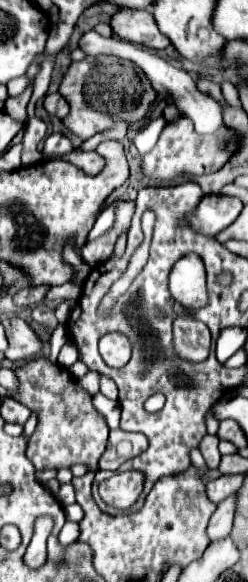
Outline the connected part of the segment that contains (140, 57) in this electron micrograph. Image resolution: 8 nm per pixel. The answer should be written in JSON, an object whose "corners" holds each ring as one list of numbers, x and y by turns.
{"corners":[[90,30,86,32,82,38,80,38,80,48,88,54,88,56,100,56,100,54,112,54,112,56,118,56,122,60,128,60,132,62,134,66,138,66,146,78,152,82,152,88,162,94,162,96,168,96,170,102,176,102,180,108,180,114,186,116,186,118,192,118,194,126,196,126,196,132,198,134,212,134,220,128,222,124,222,106,212,98,212,96,206,96,202,94,194,80,190,78,190,74,186,70,180,70,180,68,174,68,172,64,168,64,164,58,156,56,156,54,150,54,148,50,140,48,138,44,132,44,132,42,126,42,118,36,112,36,112,38,104,38,100,36,96,30]]}

